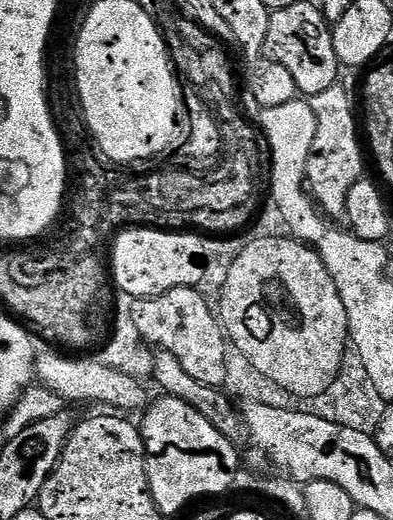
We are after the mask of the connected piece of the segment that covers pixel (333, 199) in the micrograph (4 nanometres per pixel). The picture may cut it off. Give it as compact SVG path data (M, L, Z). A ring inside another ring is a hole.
M339 83L328 87L328 91L320 91L320 95L309 98L309 104L316 115L316 137L312 142L310 154L308 155L306 169L306 185L308 192L315 205L327 218L342 219L346 215L346 204L348 203L348 191L356 187L356 183L363 180L362 153L364 157L364 145L358 142L360 137L360 121L354 118L354 105L346 94L345 84Z

